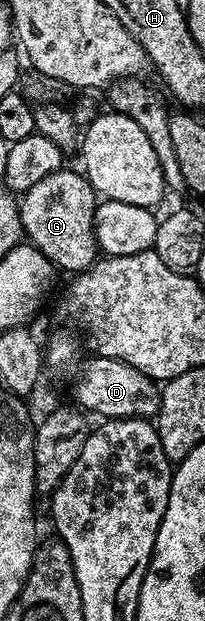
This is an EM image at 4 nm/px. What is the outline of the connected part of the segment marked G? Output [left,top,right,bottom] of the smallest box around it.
[19,167,98,273]

